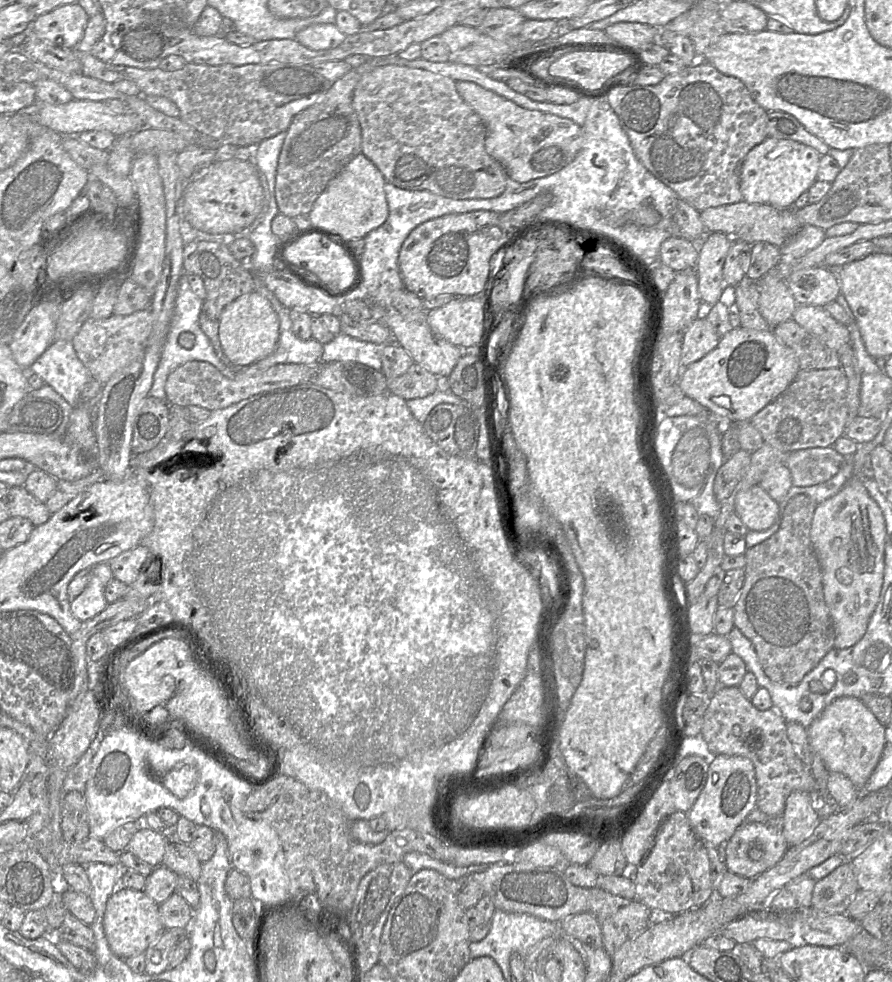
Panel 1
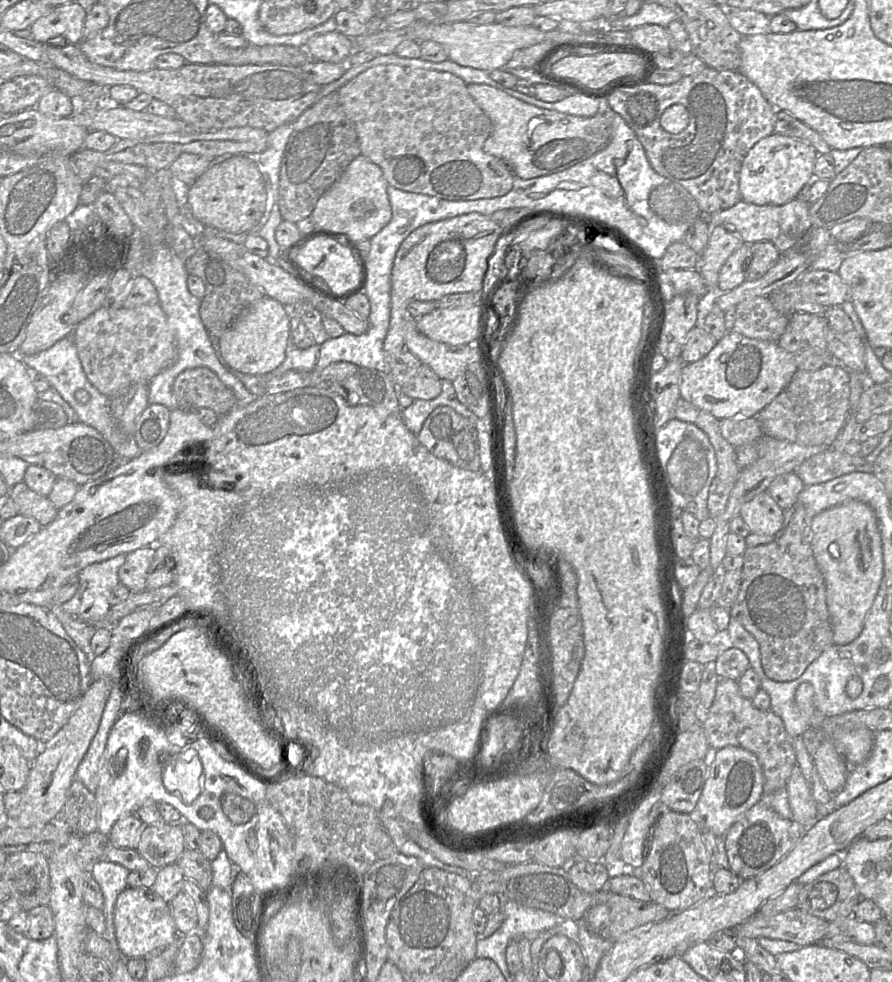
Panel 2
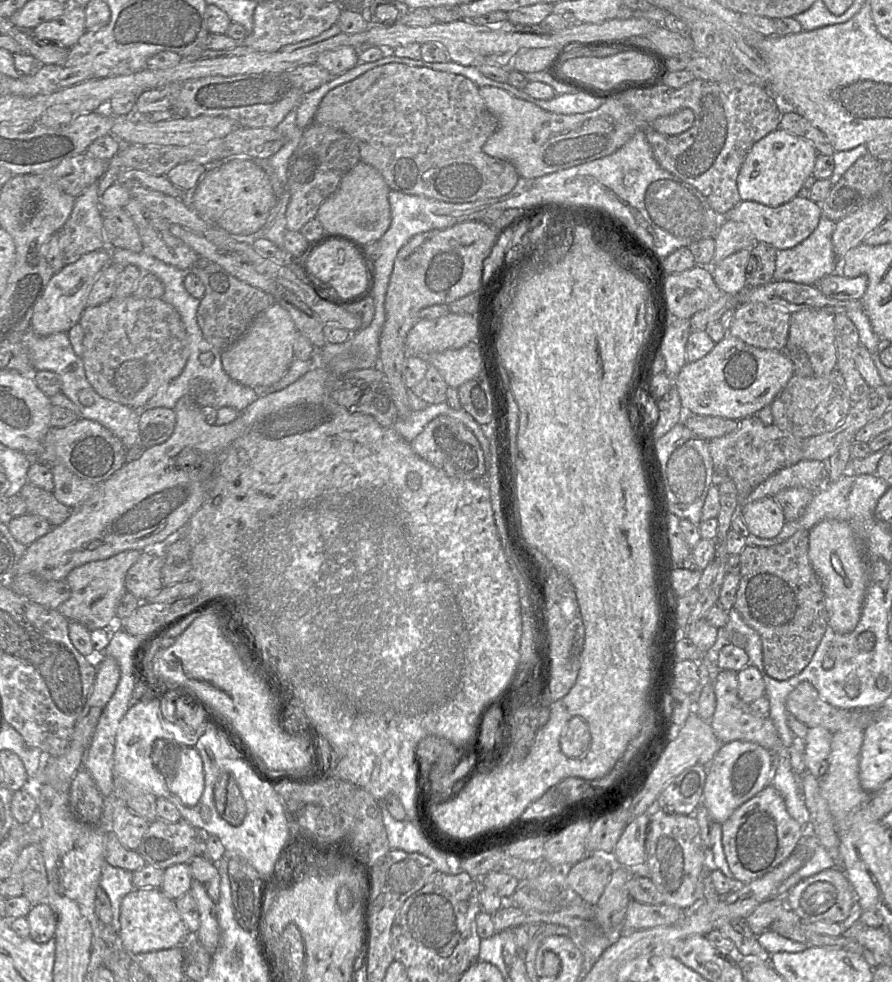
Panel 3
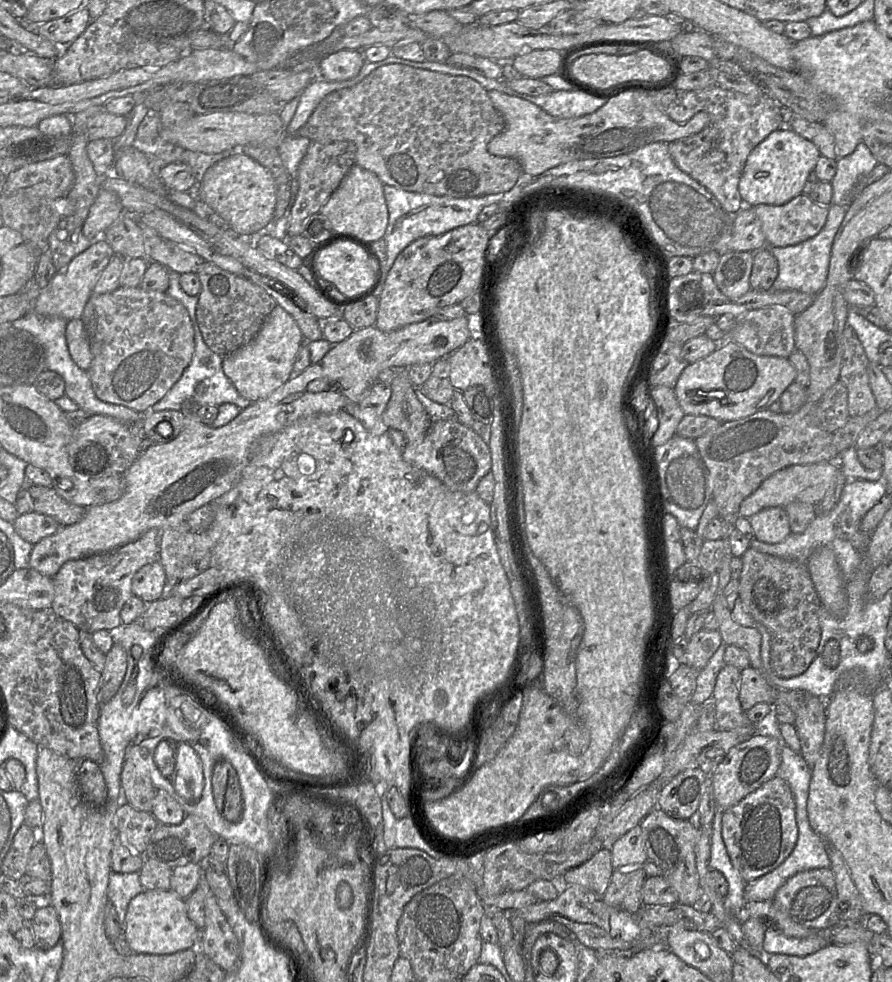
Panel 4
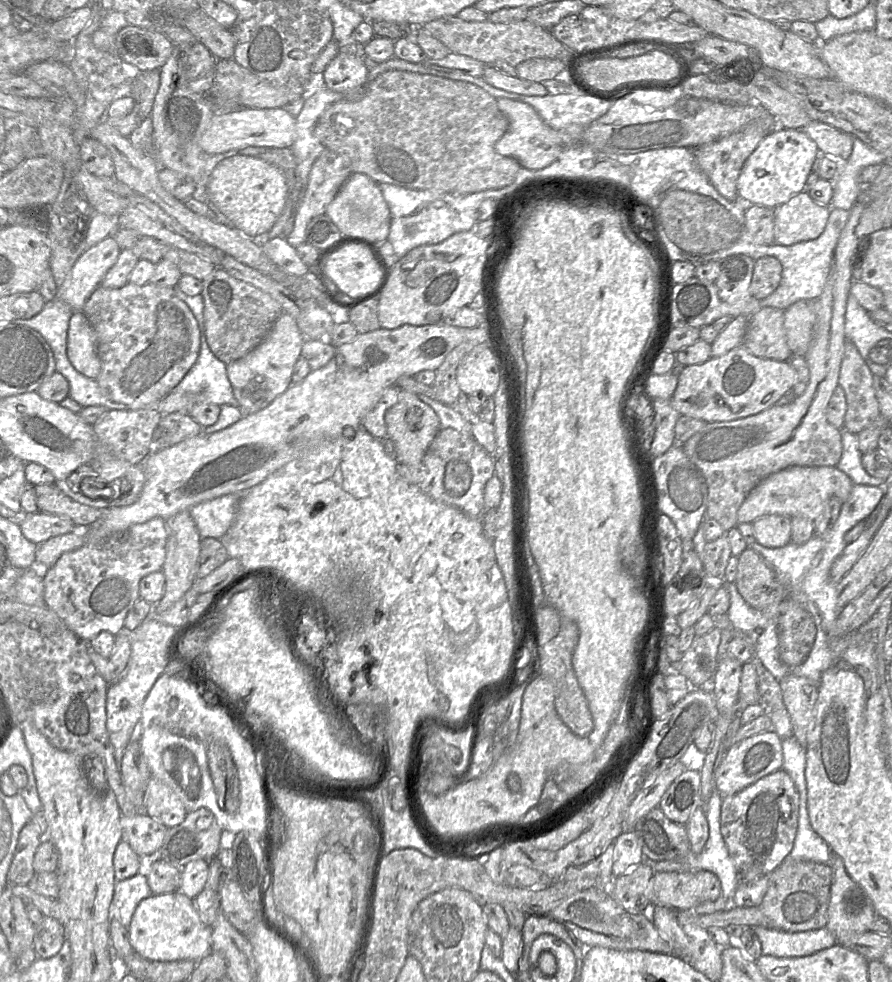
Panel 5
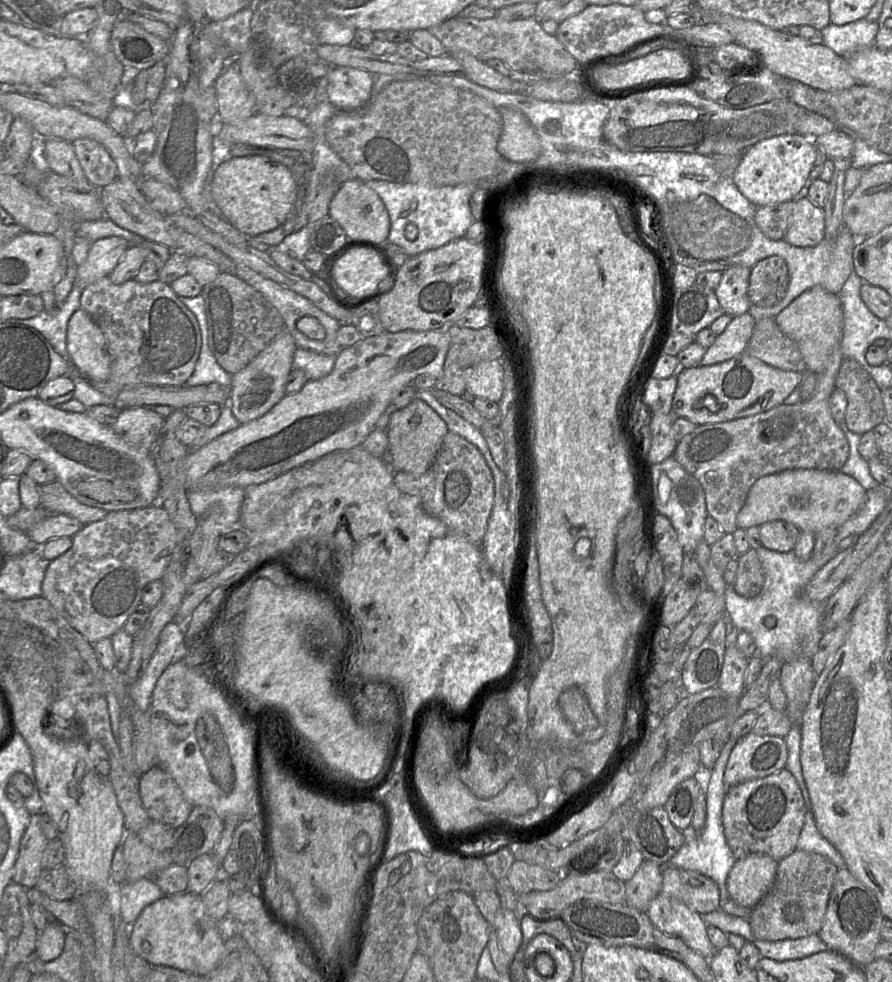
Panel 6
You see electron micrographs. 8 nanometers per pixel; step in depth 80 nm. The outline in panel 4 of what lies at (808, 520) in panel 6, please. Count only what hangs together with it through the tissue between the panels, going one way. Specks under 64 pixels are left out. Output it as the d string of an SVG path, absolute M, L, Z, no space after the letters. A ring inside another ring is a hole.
M835 461L791 465L783 468L764 480L761 485L741 503L738 515L749 518L765 508L785 508L792 502L817 505L824 498L839 471L841 471L841 469Z

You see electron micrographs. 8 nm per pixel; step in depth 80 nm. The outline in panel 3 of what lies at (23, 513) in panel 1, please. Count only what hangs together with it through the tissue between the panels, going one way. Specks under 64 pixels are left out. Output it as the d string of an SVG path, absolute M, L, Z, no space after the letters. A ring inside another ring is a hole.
M26 483L19 494L27 505L27 514L41 516L48 520L53 527L62 524L71 513L72 509L59 502L52 492L30 483Z

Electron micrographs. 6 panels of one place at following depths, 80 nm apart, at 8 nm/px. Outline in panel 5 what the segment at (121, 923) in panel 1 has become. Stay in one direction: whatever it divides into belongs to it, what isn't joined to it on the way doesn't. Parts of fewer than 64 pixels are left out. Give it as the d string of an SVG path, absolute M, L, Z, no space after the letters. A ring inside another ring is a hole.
M178 891L143 899L136 907L128 932L135 953L148 961L198 962L213 951L211 926L200 919L193 899Z

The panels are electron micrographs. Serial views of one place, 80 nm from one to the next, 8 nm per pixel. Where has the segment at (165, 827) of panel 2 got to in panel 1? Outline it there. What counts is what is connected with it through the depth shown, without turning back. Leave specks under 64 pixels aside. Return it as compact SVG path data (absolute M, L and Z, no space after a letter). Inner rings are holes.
M149 828L137 831L125 851L128 851L154 868L162 864L169 839Z

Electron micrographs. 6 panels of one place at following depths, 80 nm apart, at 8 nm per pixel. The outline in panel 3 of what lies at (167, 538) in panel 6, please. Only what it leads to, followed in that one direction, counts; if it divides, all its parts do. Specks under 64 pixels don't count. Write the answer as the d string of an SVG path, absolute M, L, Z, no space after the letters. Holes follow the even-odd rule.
M125 550L110 558L85 563L74 568L65 578L70 596L57 609L69 621L83 624L90 631L97 628L116 628L115 608L126 592L125 577L128 569L138 560L141 550Z

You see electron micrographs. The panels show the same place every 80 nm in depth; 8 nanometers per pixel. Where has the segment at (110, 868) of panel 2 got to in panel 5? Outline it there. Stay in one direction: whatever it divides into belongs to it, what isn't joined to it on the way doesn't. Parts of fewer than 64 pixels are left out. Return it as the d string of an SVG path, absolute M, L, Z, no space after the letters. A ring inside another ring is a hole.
M139 871L126 880L115 880L112 901L119 911L119 921L127 930L138 904L151 895L152 891L144 871Z

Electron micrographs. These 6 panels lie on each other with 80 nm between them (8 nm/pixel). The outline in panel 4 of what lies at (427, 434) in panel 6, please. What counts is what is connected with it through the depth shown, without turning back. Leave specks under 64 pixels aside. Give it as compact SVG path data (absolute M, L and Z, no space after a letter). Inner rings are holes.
M391 367L391 370L391 397L383 412L383 421L389 428L403 434L406 445L420 443L432 421L409 380L408 367Z

